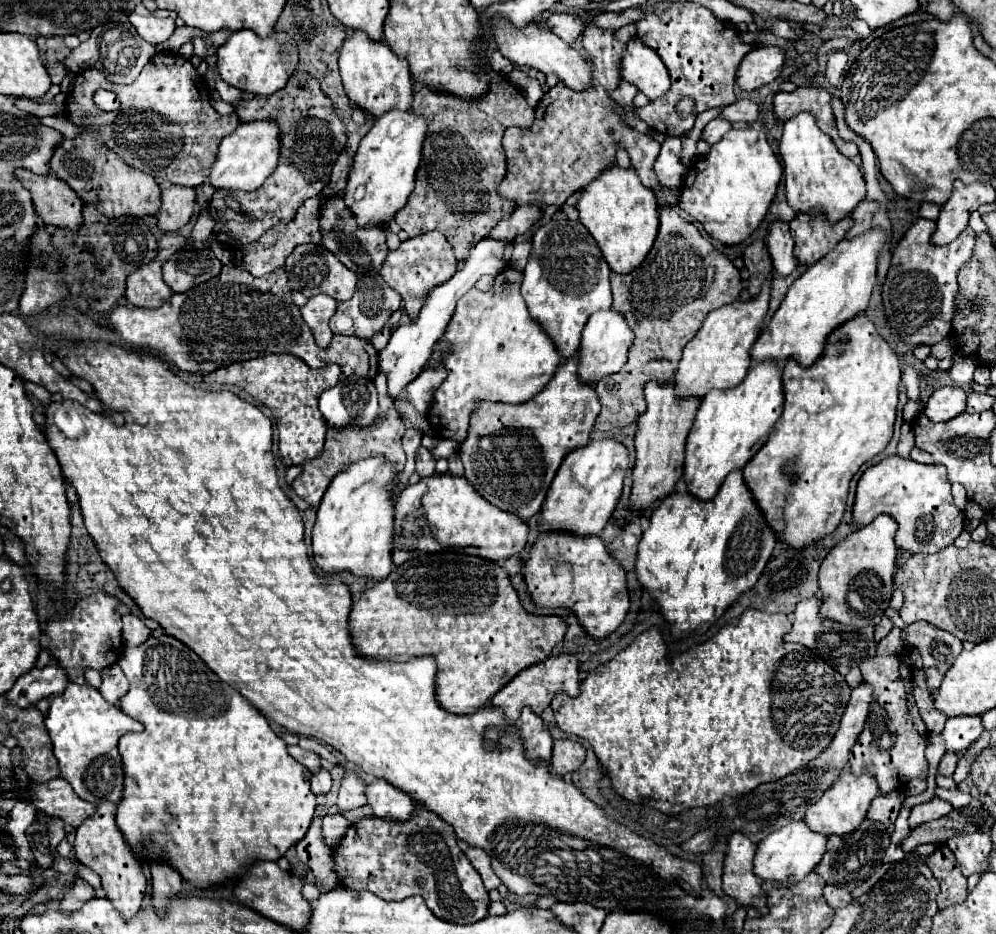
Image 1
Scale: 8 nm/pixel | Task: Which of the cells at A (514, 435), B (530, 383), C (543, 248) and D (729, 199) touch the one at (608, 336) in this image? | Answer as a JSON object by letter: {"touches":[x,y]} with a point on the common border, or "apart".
{"A":{"touches":[579,373]},"B":"apart","C":{"touches":[586,322]},"D":"apart"}

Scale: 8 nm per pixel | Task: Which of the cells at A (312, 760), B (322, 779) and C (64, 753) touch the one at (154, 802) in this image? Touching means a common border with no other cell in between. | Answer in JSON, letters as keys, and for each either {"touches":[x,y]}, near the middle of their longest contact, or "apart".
{"A":{"touches":[298,762]},"B":{"touches":[310,786]},"C":{"touches":[127,733]}}

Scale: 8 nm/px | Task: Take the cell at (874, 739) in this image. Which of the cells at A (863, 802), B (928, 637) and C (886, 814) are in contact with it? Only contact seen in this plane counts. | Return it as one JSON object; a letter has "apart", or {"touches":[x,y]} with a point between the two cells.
{"A":{"touches":[869,772]},"B":{"touches":[904,639]},"C":{"touches":[889,791]}}

